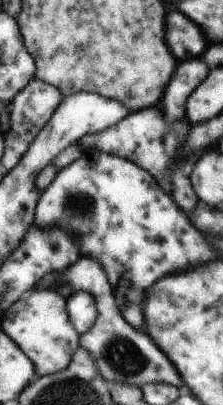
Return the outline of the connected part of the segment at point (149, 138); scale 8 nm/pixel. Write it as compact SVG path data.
M146 108L140 112L130 112L124 120L120 120L116 126L100 132L100 134L90 134L84 136L80 140L82 146L86 148L94 148L94 150L104 150L110 154L116 154L120 158L126 158L134 164L138 164L140 168L144 168L146 172L150 172L156 182L160 184L160 188L174 198L174 202L184 210L184 212L192 212L198 206L198 198L192 190L190 184L190 174L192 168L196 166L198 160L198 152L188 156L188 162L184 160L184 164L178 164L178 148L188 140L190 128L186 122L178 120L178 122L166 122L164 114L158 108Z

